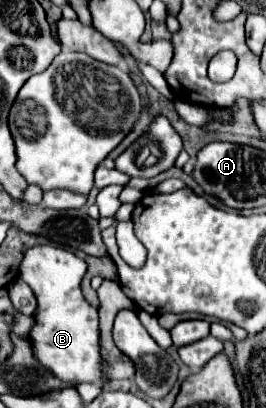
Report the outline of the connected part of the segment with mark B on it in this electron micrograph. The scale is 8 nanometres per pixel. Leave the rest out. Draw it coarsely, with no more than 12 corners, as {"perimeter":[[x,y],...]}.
{"perimeter":[[67,249],[25,251],[37,309],[27,333],[59,381],[109,383],[87,263]]}

